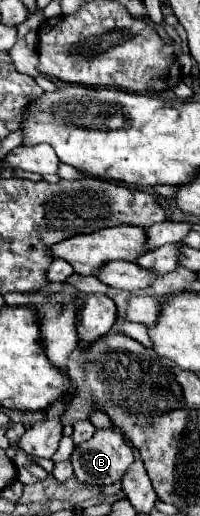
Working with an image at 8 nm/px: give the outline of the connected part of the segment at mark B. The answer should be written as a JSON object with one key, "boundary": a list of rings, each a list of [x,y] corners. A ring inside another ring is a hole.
{"boundary":[[[115,428],[97,430],[93,434],[93,438],[75,446],[75,452],[71,454],[71,464],[73,464],[73,470],[75,470],[75,478],[79,482],[103,488],[103,486],[115,484],[117,480],[123,478],[127,468],[133,464],[133,450],[125,444],[123,434],[117,432]]]}

